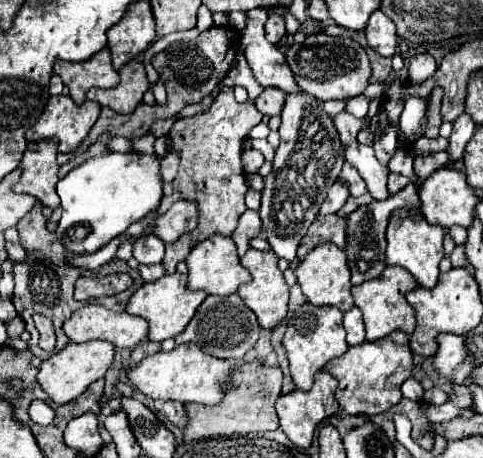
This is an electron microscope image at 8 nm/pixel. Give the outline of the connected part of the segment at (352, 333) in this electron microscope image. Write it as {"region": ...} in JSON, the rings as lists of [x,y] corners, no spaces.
{"region":[[[354,306],[348,312],[344,312],[344,328],[346,328],[346,342],[350,346],[362,344],[364,338],[364,322],[362,322],[362,312]]]}

